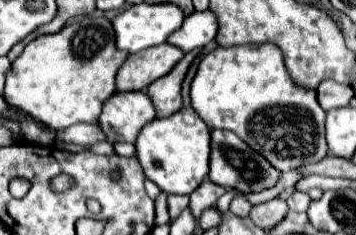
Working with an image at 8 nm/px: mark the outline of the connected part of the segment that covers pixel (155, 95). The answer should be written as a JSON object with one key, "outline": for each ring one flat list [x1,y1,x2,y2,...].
{"outline":[[199,50,185,54,183,60,179,60,179,64,175,64,175,68,167,76,155,80,155,84,151,84,147,88,147,94,155,106,157,118,167,118,181,108,181,82,187,74,189,64,193,62,193,58,197,54,199,54]]}

